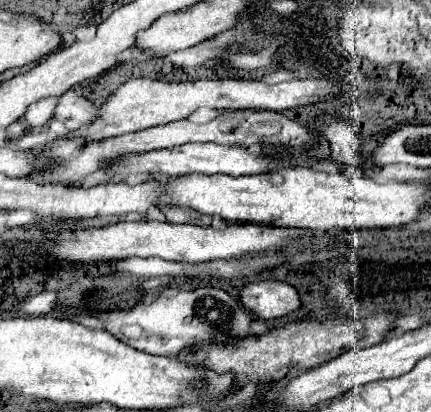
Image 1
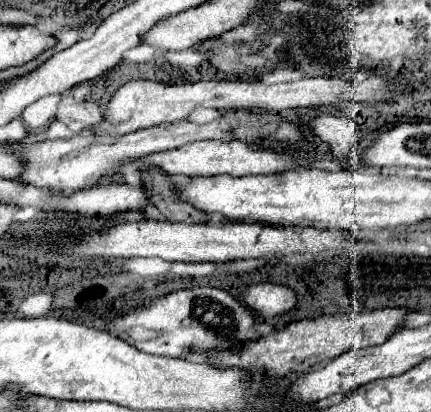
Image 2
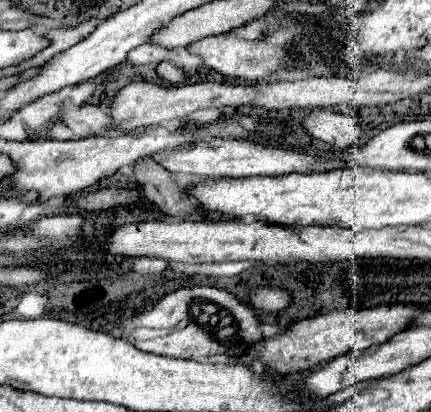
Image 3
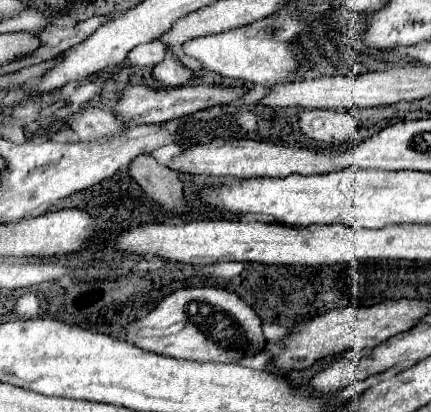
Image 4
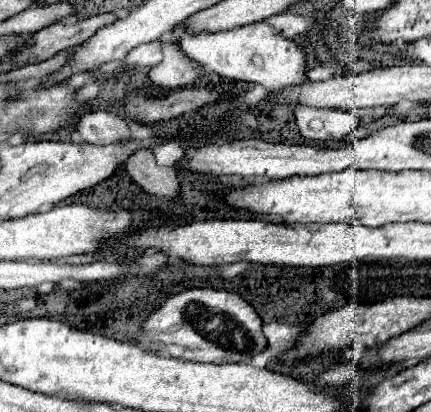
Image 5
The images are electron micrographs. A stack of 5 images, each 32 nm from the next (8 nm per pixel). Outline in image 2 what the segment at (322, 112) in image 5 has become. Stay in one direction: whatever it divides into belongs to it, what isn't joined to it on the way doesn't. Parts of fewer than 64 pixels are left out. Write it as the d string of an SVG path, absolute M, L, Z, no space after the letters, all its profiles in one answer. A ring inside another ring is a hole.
M320 114L320 116L312 118L310 130L320 140L330 144L332 154L336 158L358 160L354 156L354 148L356 148L356 142L358 142L358 130L356 130L352 118L334 116L334 114Z

